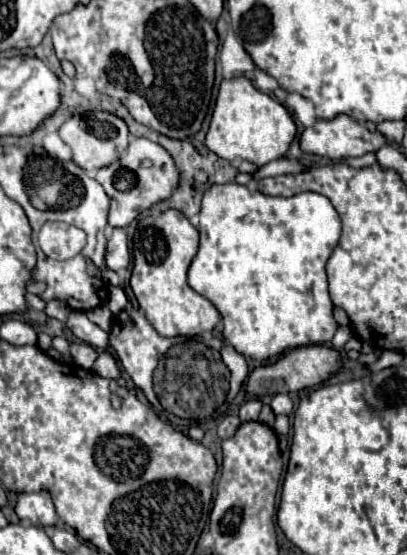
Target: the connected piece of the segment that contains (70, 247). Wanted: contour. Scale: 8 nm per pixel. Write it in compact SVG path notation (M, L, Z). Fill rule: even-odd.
M48 221L38 235L42 251L58 261L78 255L86 245L86 233L78 227L70 227L60 221Z

